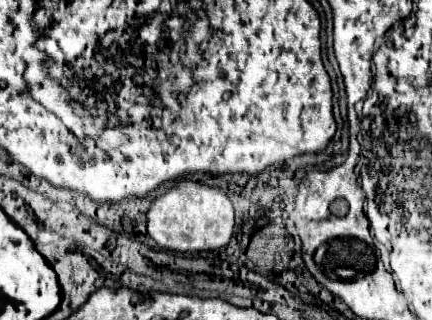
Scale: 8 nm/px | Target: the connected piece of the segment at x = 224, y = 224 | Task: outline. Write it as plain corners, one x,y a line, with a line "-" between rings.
179,181
165,195
157,197
147,211
147,231
157,245
177,253
215,251
229,243
233,235
235,213
229,197
215,187
195,181

